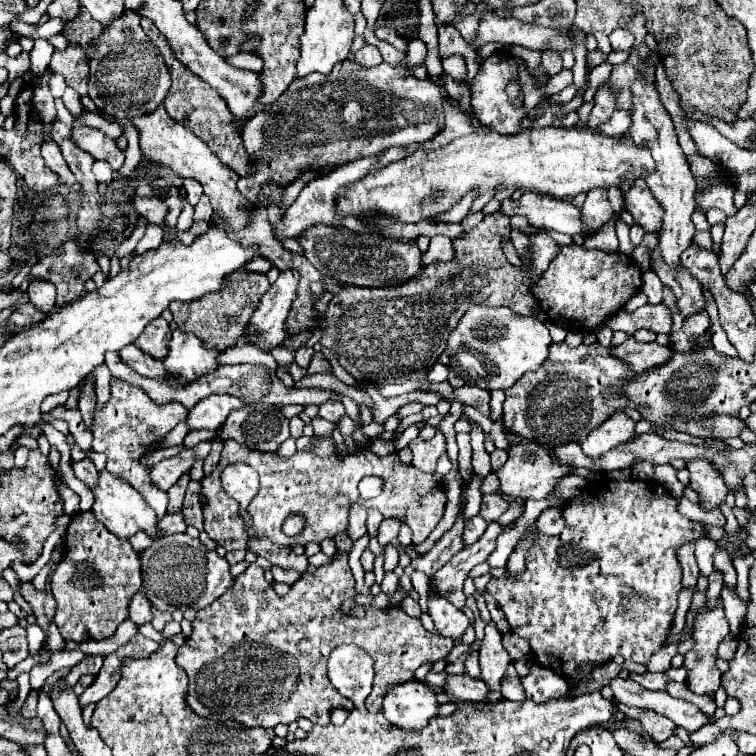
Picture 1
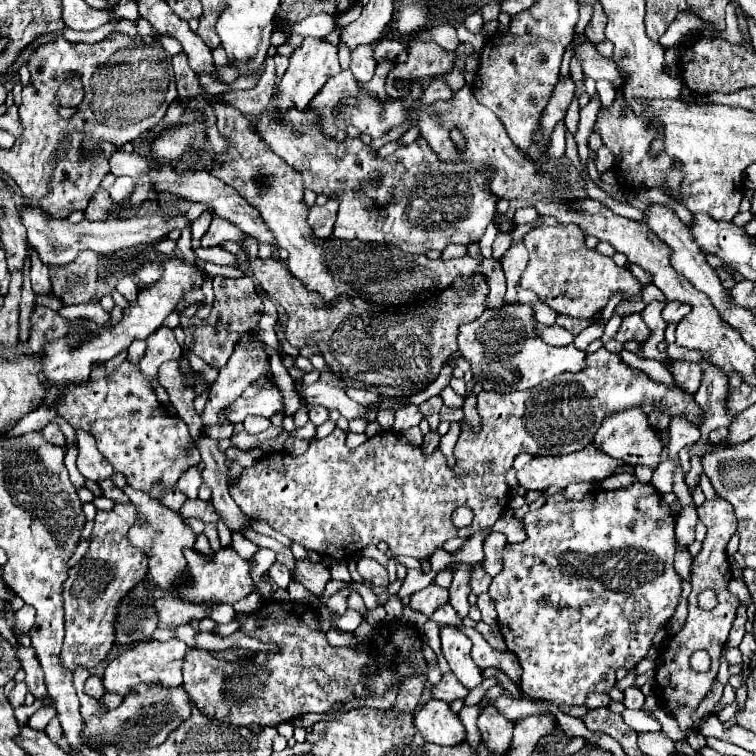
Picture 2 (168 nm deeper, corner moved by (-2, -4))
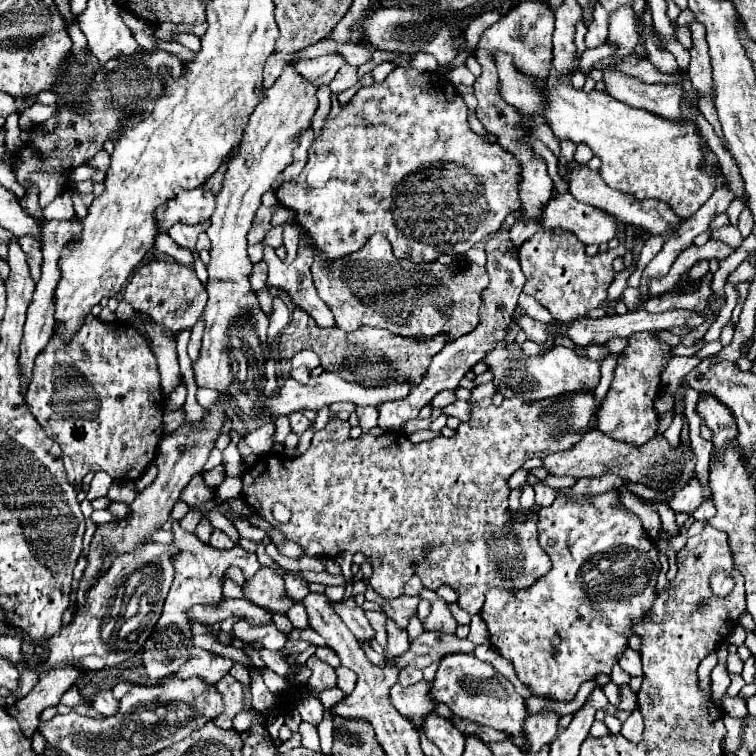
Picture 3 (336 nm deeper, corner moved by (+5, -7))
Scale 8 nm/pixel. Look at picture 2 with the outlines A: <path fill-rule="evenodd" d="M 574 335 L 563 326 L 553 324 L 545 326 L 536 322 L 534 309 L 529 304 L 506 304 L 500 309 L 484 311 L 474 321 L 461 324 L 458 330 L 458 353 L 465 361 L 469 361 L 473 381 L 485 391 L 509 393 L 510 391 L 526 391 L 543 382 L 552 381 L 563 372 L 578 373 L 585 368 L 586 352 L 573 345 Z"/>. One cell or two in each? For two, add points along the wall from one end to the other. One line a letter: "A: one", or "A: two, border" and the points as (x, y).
A: two, border (536, 322), (535, 329), (546, 342), (556, 345), (572, 344)

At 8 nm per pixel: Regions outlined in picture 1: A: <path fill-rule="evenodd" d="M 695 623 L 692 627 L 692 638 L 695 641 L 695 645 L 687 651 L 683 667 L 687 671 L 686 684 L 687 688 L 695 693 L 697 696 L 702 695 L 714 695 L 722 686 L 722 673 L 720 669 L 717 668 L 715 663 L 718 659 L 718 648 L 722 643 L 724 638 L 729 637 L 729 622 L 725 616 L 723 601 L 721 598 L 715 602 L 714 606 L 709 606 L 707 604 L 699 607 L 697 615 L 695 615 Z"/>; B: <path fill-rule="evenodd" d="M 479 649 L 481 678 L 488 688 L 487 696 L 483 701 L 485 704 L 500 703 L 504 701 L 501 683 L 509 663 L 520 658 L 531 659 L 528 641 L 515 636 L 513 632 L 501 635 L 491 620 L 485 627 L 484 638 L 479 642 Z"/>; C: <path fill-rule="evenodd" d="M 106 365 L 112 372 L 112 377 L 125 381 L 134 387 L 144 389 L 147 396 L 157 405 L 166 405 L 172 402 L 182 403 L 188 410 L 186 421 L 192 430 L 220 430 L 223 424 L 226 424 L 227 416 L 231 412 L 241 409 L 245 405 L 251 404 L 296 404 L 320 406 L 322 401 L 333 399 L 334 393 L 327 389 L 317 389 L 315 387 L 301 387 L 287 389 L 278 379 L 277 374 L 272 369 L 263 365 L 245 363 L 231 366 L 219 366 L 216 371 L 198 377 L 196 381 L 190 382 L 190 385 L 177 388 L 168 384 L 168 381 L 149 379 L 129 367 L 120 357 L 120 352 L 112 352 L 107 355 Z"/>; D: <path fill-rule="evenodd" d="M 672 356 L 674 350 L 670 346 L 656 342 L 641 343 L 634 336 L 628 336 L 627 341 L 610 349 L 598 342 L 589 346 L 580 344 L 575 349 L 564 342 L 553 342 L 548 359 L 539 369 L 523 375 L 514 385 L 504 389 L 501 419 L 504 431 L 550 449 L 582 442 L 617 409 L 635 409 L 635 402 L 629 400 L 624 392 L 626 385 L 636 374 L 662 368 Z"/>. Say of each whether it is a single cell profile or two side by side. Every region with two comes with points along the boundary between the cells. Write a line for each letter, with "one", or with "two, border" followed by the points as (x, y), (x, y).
A: one
B: two, border (502, 635), (502, 647), (512, 659)
C: two, border (246, 404), (240, 398), (231, 394), (215, 393), (205, 396), (188, 410)
D: two, border (611, 348), (611, 351), (618, 358), (624, 360), (636, 373)

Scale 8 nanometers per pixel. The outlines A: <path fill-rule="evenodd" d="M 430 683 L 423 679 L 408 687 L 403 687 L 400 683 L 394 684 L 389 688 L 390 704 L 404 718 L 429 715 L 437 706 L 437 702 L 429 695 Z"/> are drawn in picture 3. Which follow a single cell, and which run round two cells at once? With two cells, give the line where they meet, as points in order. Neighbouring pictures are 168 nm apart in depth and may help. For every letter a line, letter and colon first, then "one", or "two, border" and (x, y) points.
A: one

